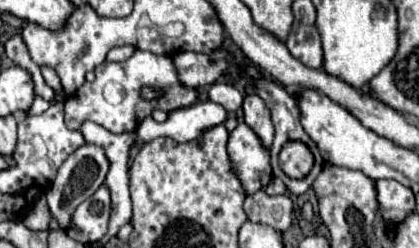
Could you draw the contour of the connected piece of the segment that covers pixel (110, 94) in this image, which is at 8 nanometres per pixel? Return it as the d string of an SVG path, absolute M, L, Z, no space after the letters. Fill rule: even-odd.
M135 50L133 56L125 62L103 62L101 66L97 66L95 80L85 82L77 92L73 92L65 100L65 124L71 130L77 130L81 122L91 120L115 134L133 132L135 126L139 126L145 120L145 116L153 114L153 110L173 112L181 106L191 106L197 100L199 92L195 88L181 84L177 68L173 66L169 56L157 56L151 52ZM145 76L155 76L155 84L165 90L165 96L157 102L145 102L139 96L139 90L145 86Z

